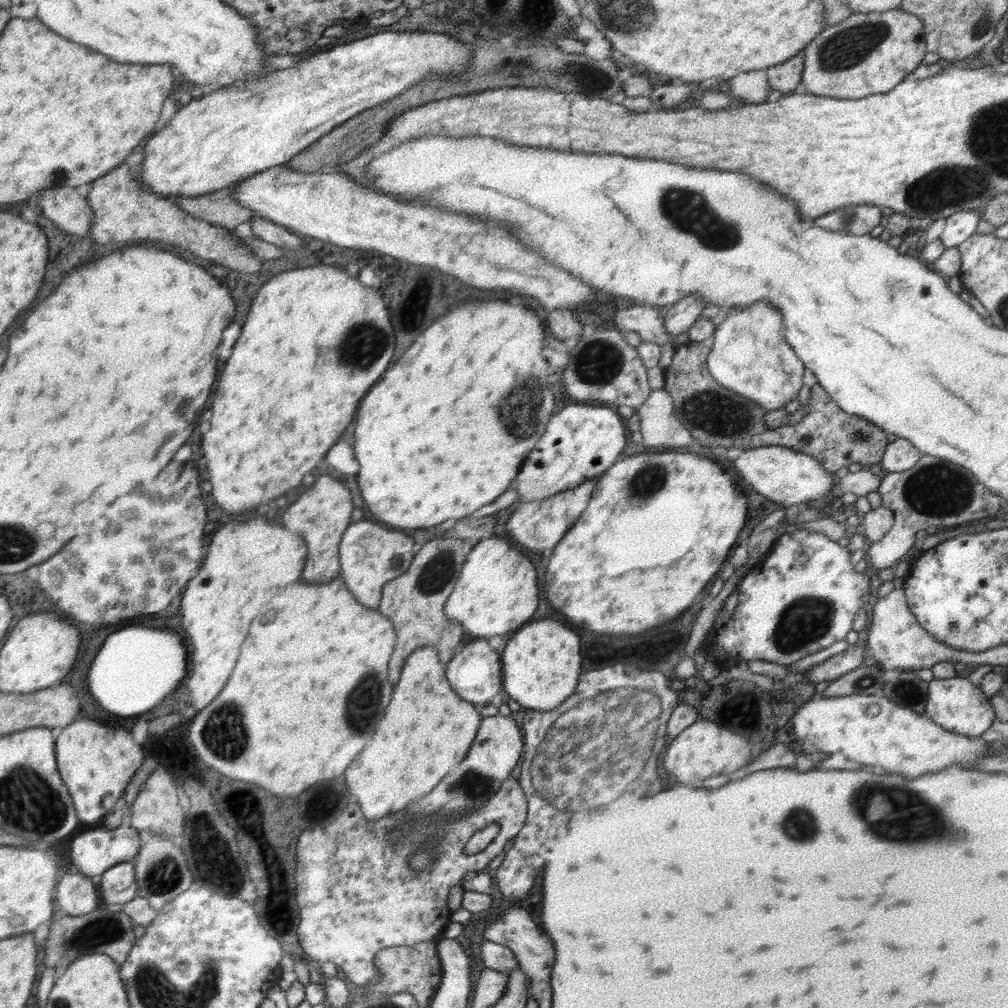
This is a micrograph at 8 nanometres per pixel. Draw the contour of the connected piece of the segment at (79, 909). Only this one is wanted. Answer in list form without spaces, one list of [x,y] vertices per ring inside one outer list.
[[[75,870],[60,878],[55,899],[60,914],[74,917],[94,912],[102,901],[99,885]]]

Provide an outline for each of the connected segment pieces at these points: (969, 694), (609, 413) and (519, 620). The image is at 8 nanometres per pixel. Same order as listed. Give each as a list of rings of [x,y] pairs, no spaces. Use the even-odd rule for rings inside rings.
[[[967,678],[934,679],[928,684],[924,714],[928,715],[932,722],[946,730],[958,734],[971,735],[972,737],[981,736],[992,726],[995,715],[989,699],[982,693],[980,687],[976,687]]]
[[[575,402],[554,413],[544,428],[544,434],[529,452],[516,478],[511,482],[510,488],[515,488],[519,494],[517,500],[520,500],[521,503],[542,500],[606,472],[622,457],[622,451],[626,446],[626,430],[624,430],[620,417],[614,407],[604,403]]]
[[[485,536],[470,550],[454,590],[445,604],[445,615],[460,621],[464,632],[472,638],[486,639],[520,628],[530,620],[538,606],[536,568],[514,543],[500,536]]]

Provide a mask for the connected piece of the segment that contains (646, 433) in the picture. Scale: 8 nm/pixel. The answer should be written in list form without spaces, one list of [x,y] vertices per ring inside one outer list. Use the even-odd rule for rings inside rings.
[[[664,388],[653,390],[636,409],[640,430],[646,446],[678,448],[694,442],[690,432],[673,415],[673,400]]]

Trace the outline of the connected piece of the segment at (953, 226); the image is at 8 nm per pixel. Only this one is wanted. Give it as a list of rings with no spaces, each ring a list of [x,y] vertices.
[[[980,210],[955,212],[946,219],[944,231],[939,239],[946,249],[957,247],[975,233],[980,220]]]

